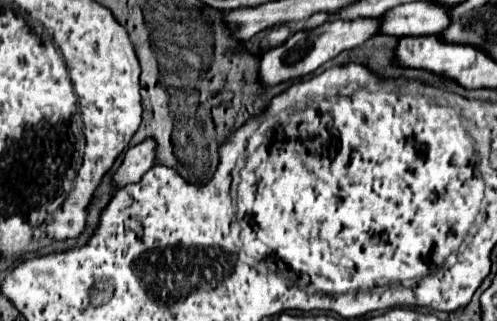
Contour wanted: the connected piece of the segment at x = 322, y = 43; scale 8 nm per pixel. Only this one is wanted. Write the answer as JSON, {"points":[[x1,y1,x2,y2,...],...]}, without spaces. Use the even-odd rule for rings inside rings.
{"points":[[382,17,334,19,334,21,322,23,316,29,294,33,282,45,262,53,260,81,264,81,264,85,276,85,280,81,290,81,290,79,298,79,302,75,308,75,308,73,316,71,320,65,324,65,326,61,330,61,332,57,336,57,340,51,358,47,364,41,368,41,370,37,374,37,376,33,380,33,380,25,382,25]]}

